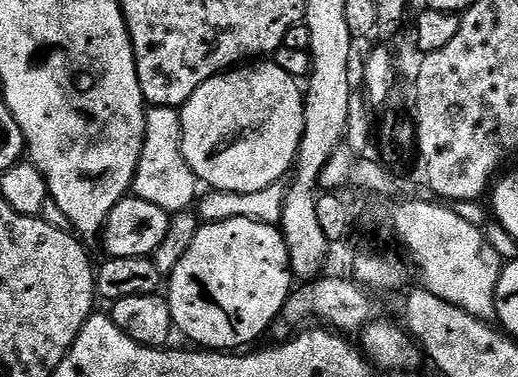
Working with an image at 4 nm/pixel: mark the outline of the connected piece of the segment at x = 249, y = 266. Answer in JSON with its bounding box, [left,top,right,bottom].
[166,218,293,352]

